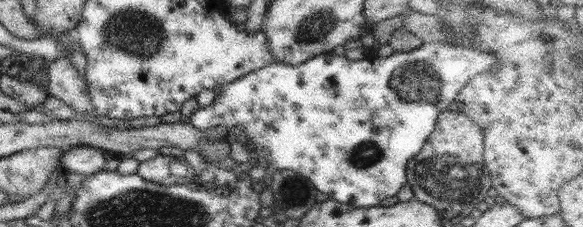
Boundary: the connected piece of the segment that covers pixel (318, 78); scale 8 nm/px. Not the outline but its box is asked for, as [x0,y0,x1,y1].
[190,42,496,207]

